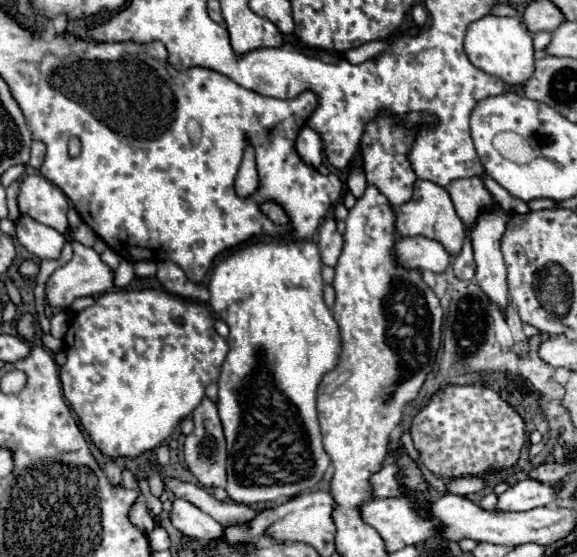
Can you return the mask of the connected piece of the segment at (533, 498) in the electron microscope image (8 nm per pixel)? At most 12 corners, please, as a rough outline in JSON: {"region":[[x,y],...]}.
{"region":[[522,480],[498,496],[496,510],[524,512],[548,506],[554,484]]}

